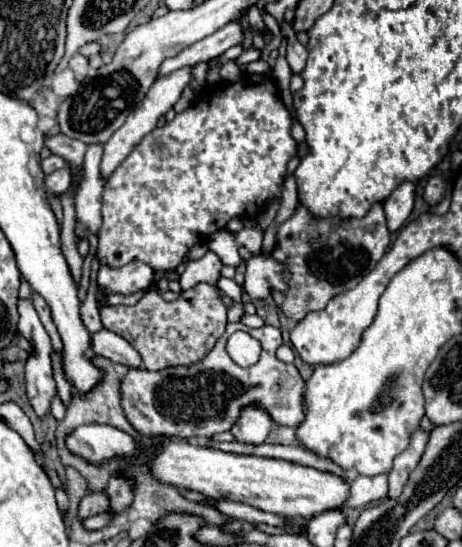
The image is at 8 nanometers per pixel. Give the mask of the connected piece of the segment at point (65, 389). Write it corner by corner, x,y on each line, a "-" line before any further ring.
53,352
51,362
53,362
53,378
55,378
55,384
57,384
57,394
61,396
61,400
65,404
69,404
69,400
71,400
71,384
63,376
63,368
59,368
59,354
57,352

